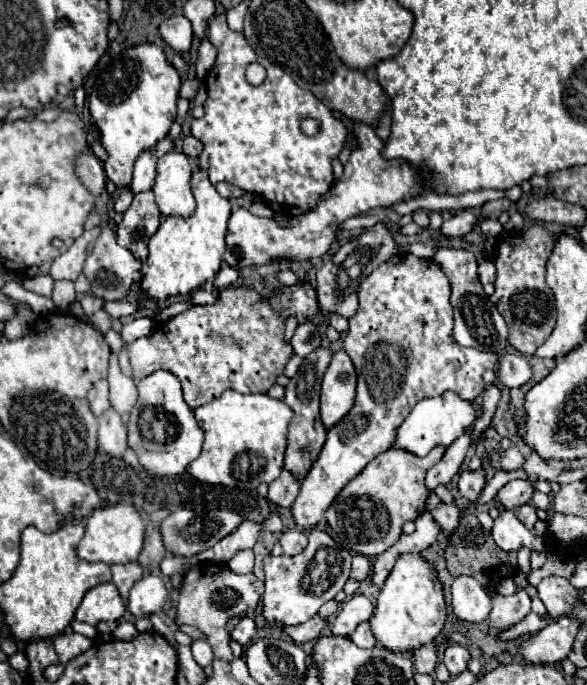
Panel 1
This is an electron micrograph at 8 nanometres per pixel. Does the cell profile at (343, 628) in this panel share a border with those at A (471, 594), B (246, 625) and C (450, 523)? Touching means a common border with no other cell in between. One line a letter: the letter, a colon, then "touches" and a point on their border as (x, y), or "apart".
A: apart
B: apart
C: apart

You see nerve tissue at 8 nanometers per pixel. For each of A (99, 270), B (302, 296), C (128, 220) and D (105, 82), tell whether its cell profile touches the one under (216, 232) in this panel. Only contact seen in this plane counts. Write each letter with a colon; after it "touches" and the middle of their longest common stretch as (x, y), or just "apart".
A: touches (141, 272)
B: apart
C: touches (149, 239)
D: apart

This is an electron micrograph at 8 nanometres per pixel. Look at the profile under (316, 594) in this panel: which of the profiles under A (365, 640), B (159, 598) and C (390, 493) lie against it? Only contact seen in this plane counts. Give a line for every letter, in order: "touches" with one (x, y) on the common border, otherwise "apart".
A: apart
B: apart
C: touches (346, 549)

